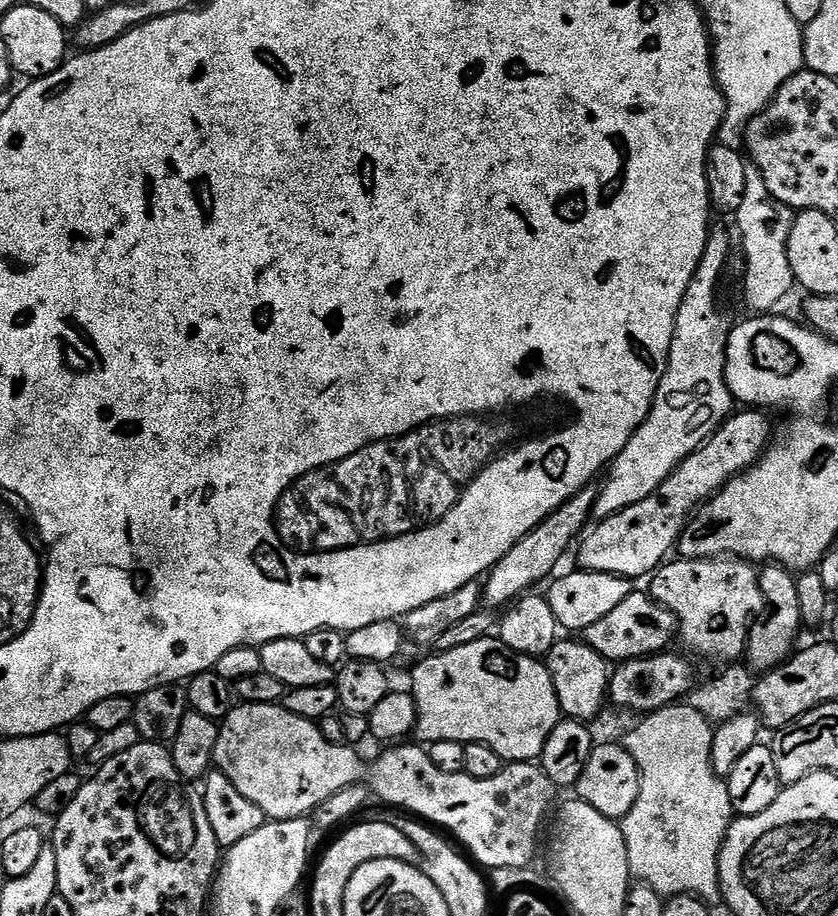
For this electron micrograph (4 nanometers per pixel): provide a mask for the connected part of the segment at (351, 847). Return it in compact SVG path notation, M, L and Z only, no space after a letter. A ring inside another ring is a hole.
M368 820L365 824L353 823L353 828L345 827L340 837L329 846L320 860L320 865L311 873L312 889L310 900L320 900L324 892L340 892L341 898L346 898L346 886L350 878L354 878L354 870L358 866L366 866L366 862L375 860L401 860L407 864L416 864L418 853L414 842L406 838L406 834L400 829L399 823L387 824L384 820Z

